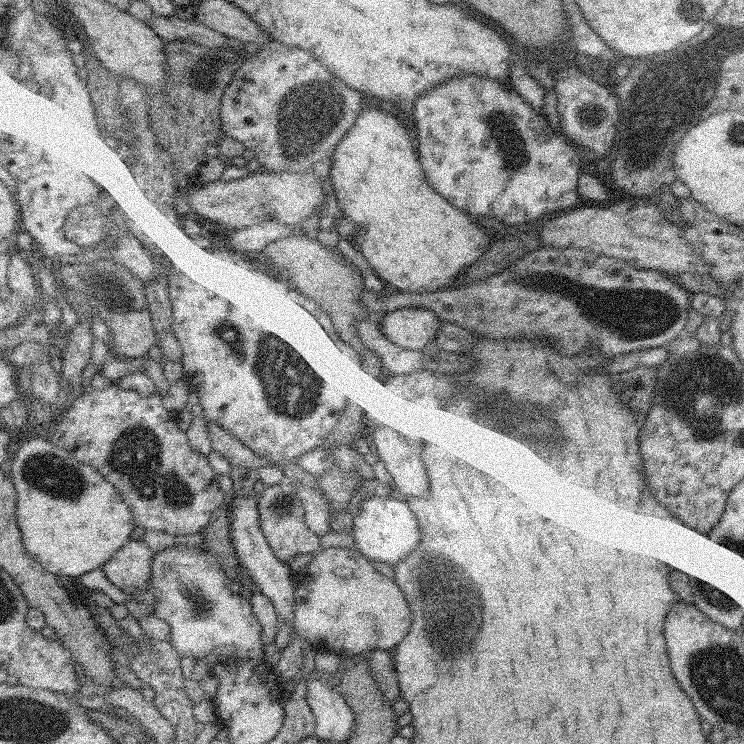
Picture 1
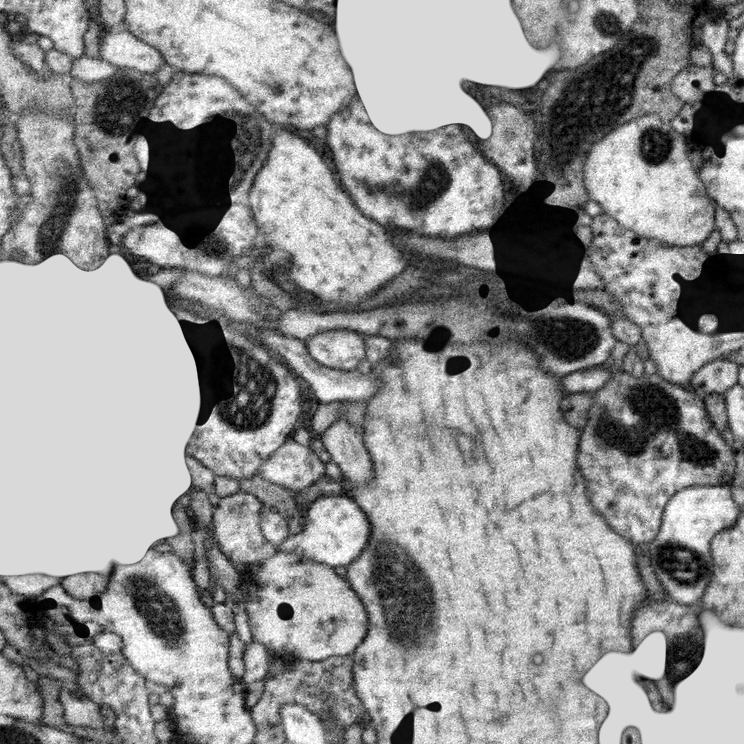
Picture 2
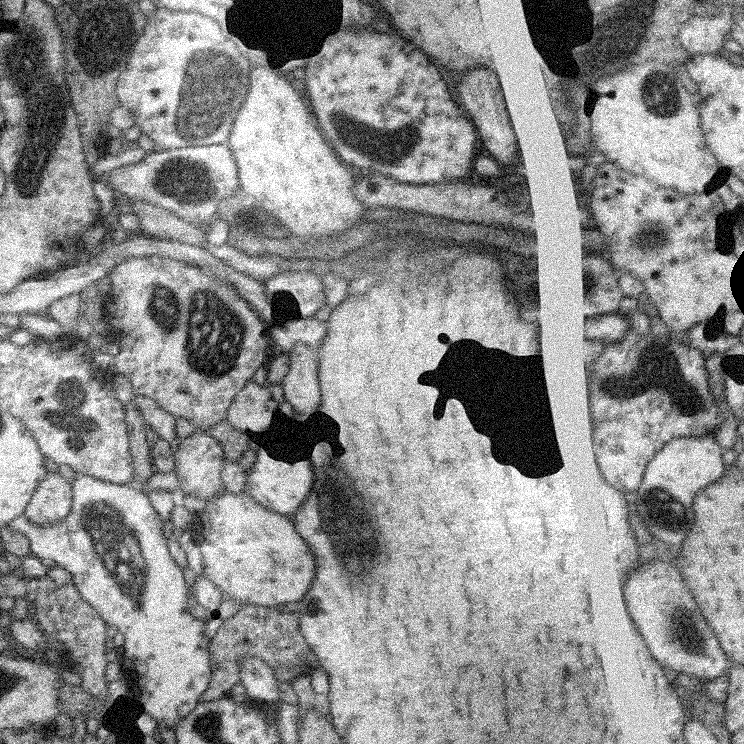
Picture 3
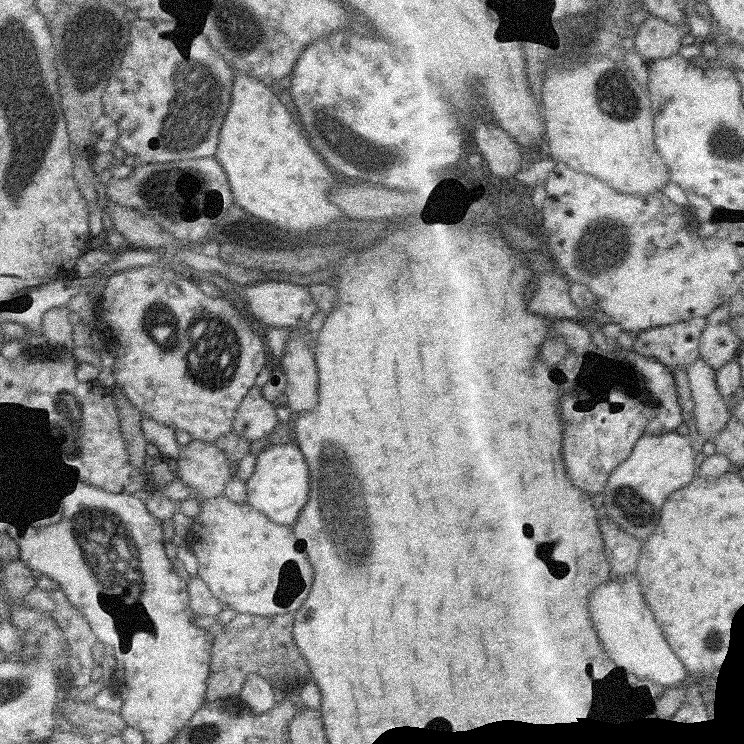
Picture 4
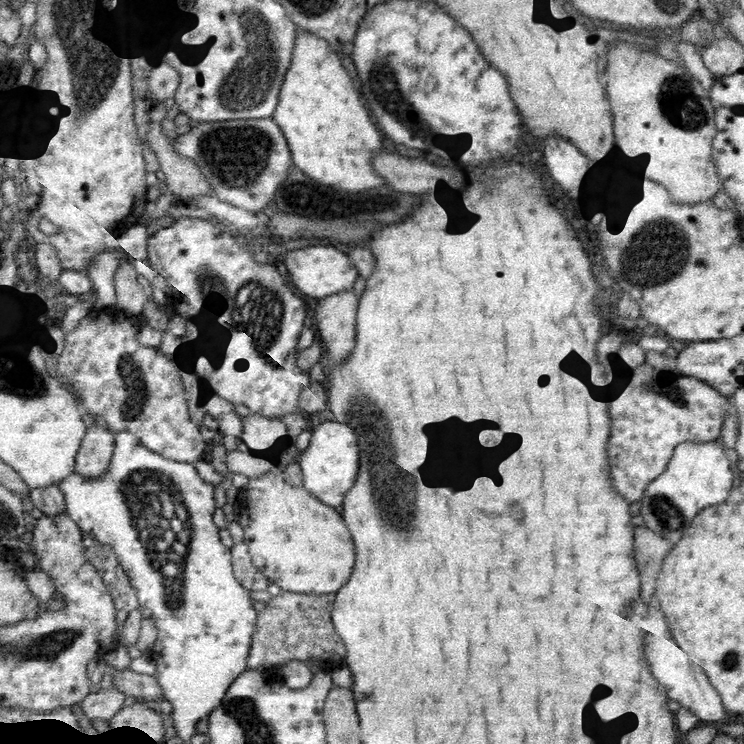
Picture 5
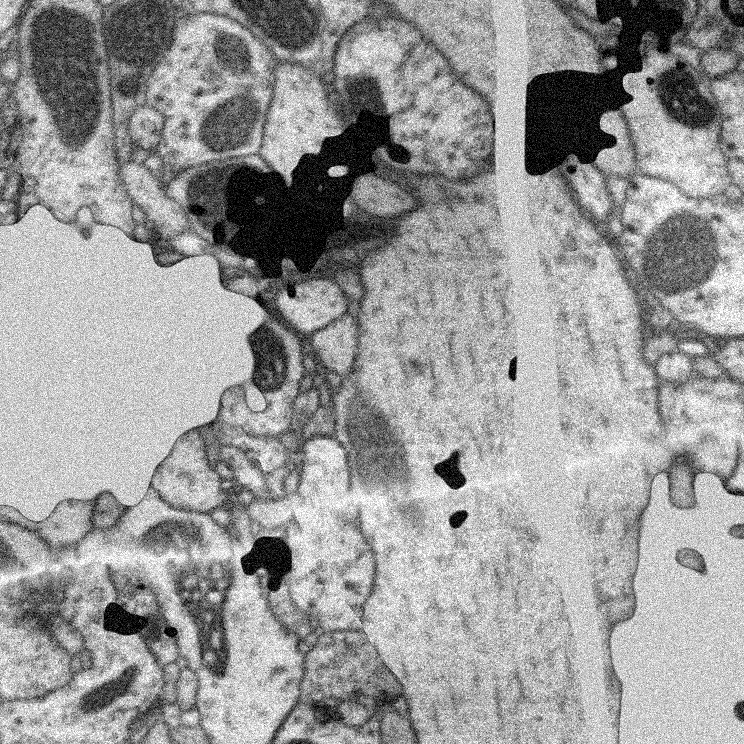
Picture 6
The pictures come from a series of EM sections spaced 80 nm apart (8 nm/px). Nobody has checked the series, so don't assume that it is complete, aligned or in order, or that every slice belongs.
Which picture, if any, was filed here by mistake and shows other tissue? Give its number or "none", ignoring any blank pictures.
none

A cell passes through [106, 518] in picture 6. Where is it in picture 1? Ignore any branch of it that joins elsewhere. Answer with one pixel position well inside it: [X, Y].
[131, 570]

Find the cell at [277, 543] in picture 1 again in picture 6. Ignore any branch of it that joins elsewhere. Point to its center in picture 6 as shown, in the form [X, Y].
[268, 454]

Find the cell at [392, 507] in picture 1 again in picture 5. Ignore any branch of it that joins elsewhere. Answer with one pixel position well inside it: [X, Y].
[331, 464]

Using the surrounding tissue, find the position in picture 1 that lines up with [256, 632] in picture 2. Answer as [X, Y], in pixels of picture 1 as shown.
[295, 622]

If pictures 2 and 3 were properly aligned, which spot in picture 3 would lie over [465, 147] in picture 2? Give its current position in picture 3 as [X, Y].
[440, 99]

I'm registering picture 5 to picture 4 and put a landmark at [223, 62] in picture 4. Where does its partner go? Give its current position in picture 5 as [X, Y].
[291, 25]

